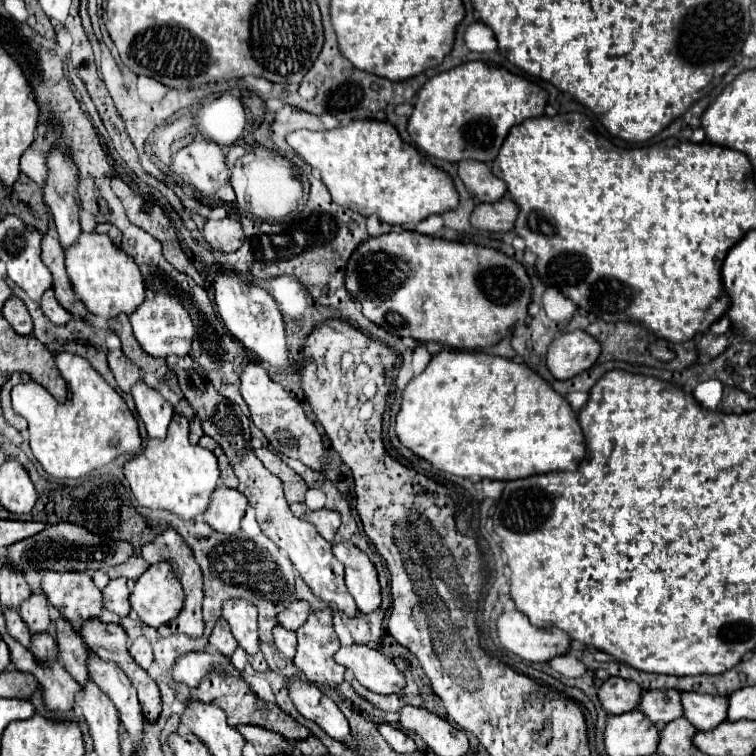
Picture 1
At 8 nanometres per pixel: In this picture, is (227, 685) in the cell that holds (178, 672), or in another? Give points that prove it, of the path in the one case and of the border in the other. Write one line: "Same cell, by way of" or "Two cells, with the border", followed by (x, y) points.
Two cells, with the border (190, 688), (195, 688), (200, 684), (202, 678), (207, 673), (213, 671), (213, 669), (221, 669), (226, 674), (240, 676)

